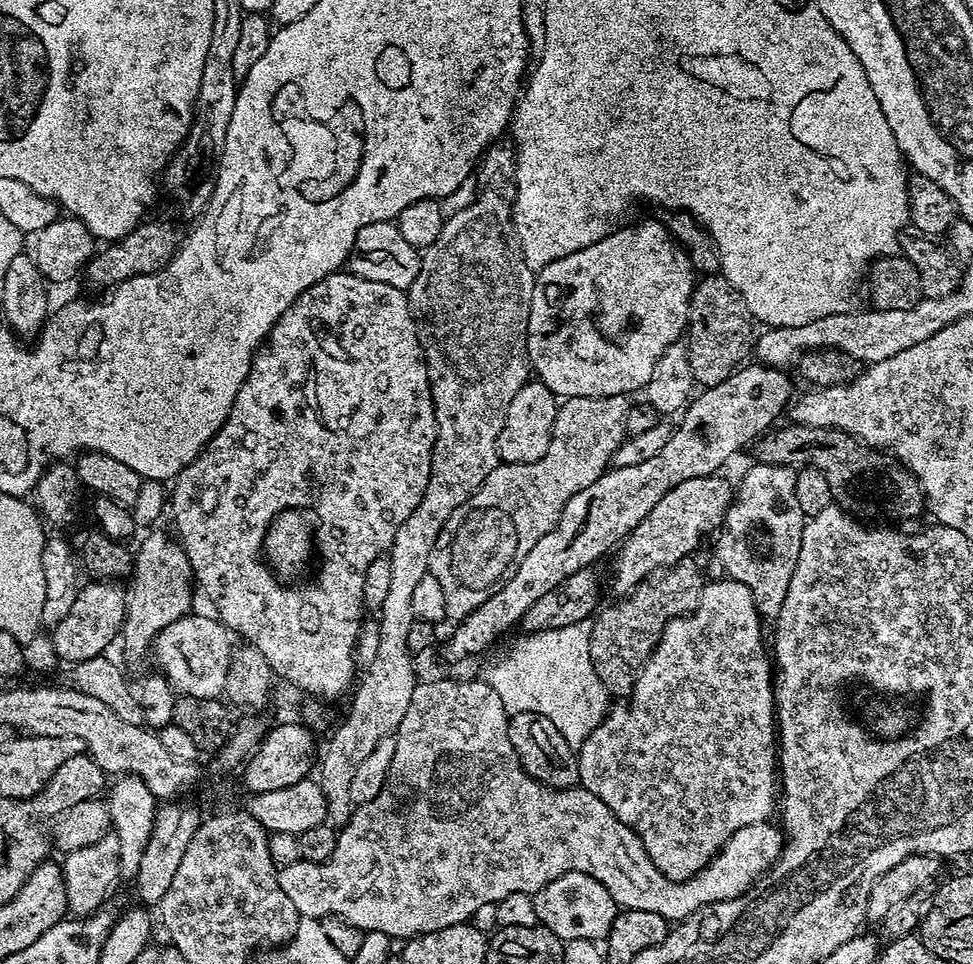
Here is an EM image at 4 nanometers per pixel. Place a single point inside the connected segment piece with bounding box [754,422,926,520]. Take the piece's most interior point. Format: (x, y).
(856, 471)

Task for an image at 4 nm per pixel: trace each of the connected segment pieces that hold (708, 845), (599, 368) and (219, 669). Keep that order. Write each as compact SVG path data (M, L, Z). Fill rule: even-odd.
M712 578L709 579L709 584L705 583L700 590L700 597L696 603L696 608L693 612L689 612L686 616L675 616L672 621L664 628L664 633L660 635L660 641L656 643L656 648L648 656L648 661L640 668L640 672L636 676L636 681L632 684L632 690L627 697L626 703L628 705L623 708L623 703L616 702L609 707L608 711L604 713L604 720L595 728L591 734L586 738L584 744L579 745L578 748L578 784L579 787L590 790L590 794L597 796L602 802L606 802L606 806L614 813L620 823L624 825L625 829L631 830L635 836L644 843L644 849L650 854L650 858L654 862L654 866L662 875L667 876L669 880L686 881L690 880L692 876L696 876L703 870L707 864L711 864L717 852L723 848L726 841L728 841L735 832L742 830L742 826L750 826L751 824L762 824L769 819L768 816L772 812L772 803L777 803L778 800L778 735L777 735L777 715L776 702L773 696L773 681L774 681L774 664L770 659L769 649L764 649L764 632L760 629L762 617L760 611L756 608L756 603L752 597L752 591L746 586L742 586L742 582L737 580L730 580L727 578Z
M644 218L639 222L630 224L626 228L619 229L616 232L610 232L607 236L603 236L598 242L594 242L582 250L578 250L574 254L566 254L566 258L551 260L546 267L539 269L539 271L535 273L534 279L536 285L532 291L530 314L528 315L528 363L531 371L538 377L540 383L545 384L545 386L558 398L567 398L569 396L628 396L629 394L633 394L632 392L639 393L644 385L650 382L650 378L654 374L654 366L658 362L658 358L662 358L666 346L670 346L674 341L681 339L682 333L685 331L686 325L689 321L688 307L690 306L690 298L692 297L692 290L694 287L694 269L692 267L692 262L688 259L687 251L685 251L679 243L674 242L674 237L672 233L668 231L667 225L653 218Z
M183 616L156 634L154 656L156 652L159 671L181 696L220 698L225 695L227 671L234 651L233 637L219 619L209 616Z

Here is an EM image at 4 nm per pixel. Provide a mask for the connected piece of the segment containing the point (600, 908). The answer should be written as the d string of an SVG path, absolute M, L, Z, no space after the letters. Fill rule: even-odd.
M567 872L535 893L534 910L540 925L548 928L560 940L567 942L586 939L600 942L611 930L618 906L610 890L606 890L606 886L598 882L598 878L585 872Z

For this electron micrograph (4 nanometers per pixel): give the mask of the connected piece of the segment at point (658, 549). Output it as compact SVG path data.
M722 474L706 475L702 478L690 478L682 482L679 486L674 486L673 490L665 495L650 510L650 514L646 516L634 528L634 530L621 541L614 562L614 572L612 574L612 584L618 594L627 594L639 587L652 573L672 567L678 561L691 557L692 553L700 542L700 534L713 532L719 529L723 523L725 514L728 513L729 506L735 499L735 487L723 477Z

